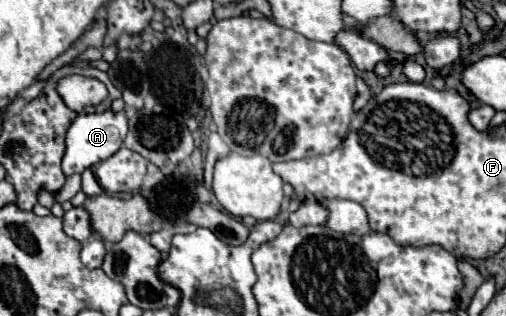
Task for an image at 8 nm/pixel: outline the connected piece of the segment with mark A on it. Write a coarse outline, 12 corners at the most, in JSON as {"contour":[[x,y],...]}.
{"contour":[[126,109],[80,115],[66,135],[64,175],[114,155]]}

